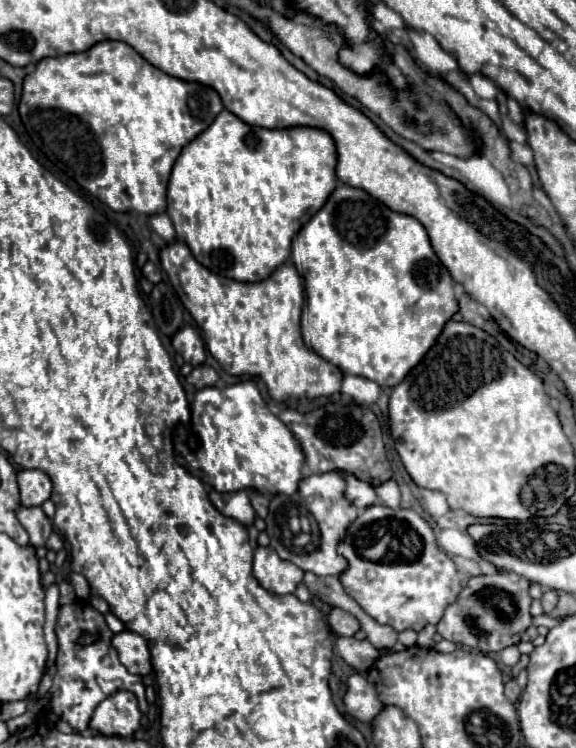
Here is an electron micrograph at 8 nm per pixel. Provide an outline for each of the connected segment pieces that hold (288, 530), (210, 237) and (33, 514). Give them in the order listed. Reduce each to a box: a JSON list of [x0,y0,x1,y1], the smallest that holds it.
[[266,472,358,576],[168,110,336,282],[18,508,52,548]]

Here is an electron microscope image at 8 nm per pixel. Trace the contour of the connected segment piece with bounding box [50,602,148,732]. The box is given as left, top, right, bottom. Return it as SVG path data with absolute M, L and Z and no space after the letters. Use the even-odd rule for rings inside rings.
M74 602L74 604L68 604L68 606L60 606L56 636L58 636L58 656L56 656L56 668L58 670L56 670L56 676L54 676L54 684L50 688L50 692L52 692L52 710L60 720L68 722L74 732L84 732L88 728L96 706L106 698L106 694L98 686L98 678L122 680L126 690L134 692L136 698L142 700L142 704L140 704L142 712L148 710L148 702L144 698L142 678L132 676L130 672L126 672L126 668L122 668L122 664L118 660L118 652L114 652L114 648L110 644L110 638L114 634L106 626L104 616L98 610L94 610L86 602ZM82 632L90 632L90 634L98 636L96 642L78 644L78 638L82 636Z

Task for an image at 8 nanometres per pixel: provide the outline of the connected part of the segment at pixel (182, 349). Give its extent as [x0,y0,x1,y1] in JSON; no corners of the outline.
[172,326,204,366]

